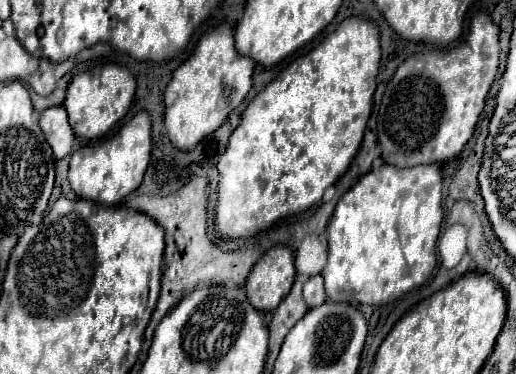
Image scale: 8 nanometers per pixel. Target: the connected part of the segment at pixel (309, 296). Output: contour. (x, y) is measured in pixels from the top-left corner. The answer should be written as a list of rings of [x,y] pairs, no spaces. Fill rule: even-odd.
[[[313,276],[305,282],[303,286],[303,298],[305,298],[305,304],[309,308],[315,308],[315,306],[321,306],[325,302],[325,290],[323,290],[323,276]]]

